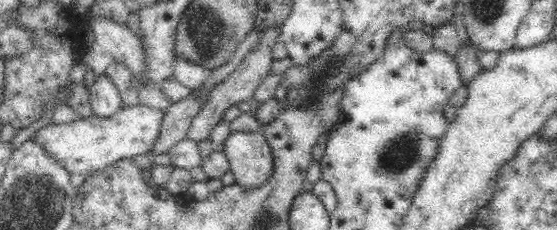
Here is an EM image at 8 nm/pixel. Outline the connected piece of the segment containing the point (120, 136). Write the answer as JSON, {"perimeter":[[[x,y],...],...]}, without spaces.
{"perimeter":[[[147,106],[122,107],[111,118],[74,118],[65,123],[51,123],[40,127],[30,138],[30,142],[46,152],[48,157],[56,159],[58,165],[75,180],[76,184],[84,179],[104,172],[106,168],[125,159],[146,155],[154,144],[161,118],[159,110]]]}

